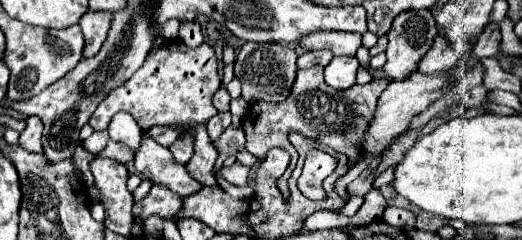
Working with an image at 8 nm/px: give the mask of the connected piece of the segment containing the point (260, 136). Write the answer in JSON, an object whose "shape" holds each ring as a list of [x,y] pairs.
{"shape":[[[311,67],[305,71],[297,71],[297,79],[295,79],[295,85],[293,85],[287,101],[251,105],[249,115],[243,121],[243,131],[247,135],[247,143],[245,143],[247,151],[251,151],[255,157],[267,155],[267,151],[273,147],[281,147],[291,153],[291,163],[276,183],[283,199],[289,197],[287,195],[287,179],[297,163],[295,149],[287,139],[289,129],[297,129],[303,135],[309,135],[311,139],[325,143],[339,153],[345,153],[349,159],[357,159],[359,157],[359,141],[371,123],[377,99],[383,93],[383,89],[387,87],[387,83],[389,81],[383,77],[383,79],[373,79],[367,85],[353,85],[347,91],[335,91],[335,89],[327,87],[323,81],[323,67]]]}

